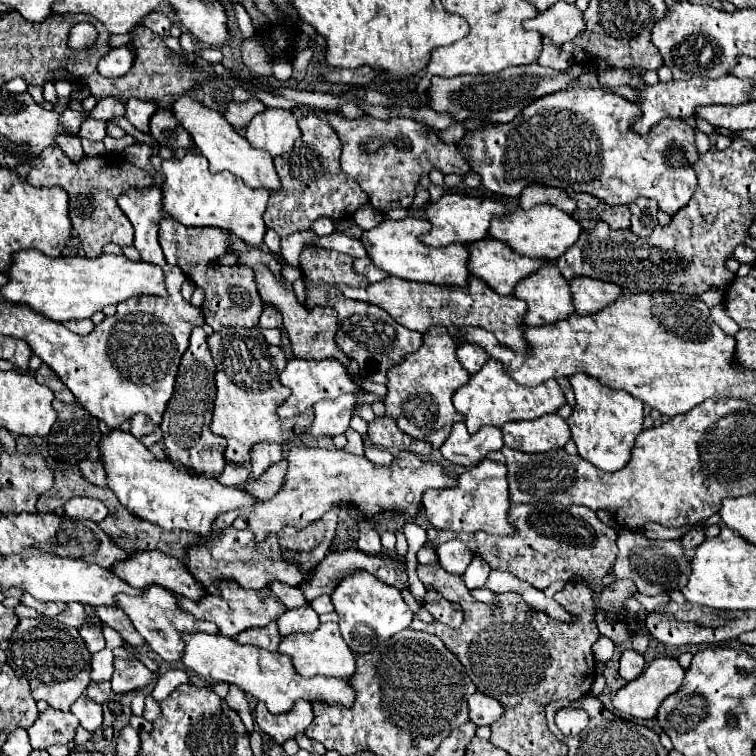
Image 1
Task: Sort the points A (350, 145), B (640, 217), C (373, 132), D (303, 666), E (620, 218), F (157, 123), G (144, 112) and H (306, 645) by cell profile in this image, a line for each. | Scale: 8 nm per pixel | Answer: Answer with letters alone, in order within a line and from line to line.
A C
B
D H
E
F
G

